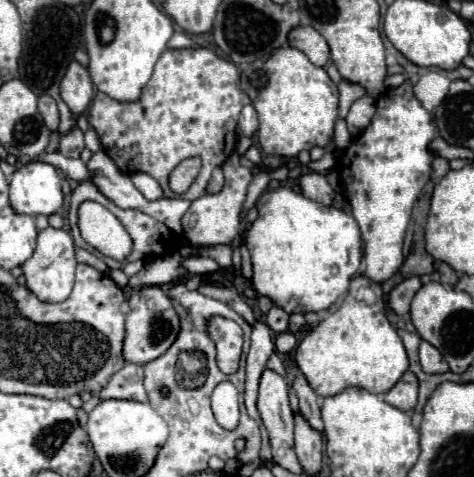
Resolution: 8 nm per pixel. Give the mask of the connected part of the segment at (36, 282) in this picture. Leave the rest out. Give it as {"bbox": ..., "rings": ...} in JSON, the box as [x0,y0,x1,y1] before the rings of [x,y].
{"bbox":[22,227,76,303],"rings":[[[48,227],[38,233],[38,245],[34,255],[22,265],[26,287],[44,303],[60,303],[66,301],[74,287],[74,271],[76,271],[76,257],[74,257],[74,243],[72,235],[64,229]]]}

